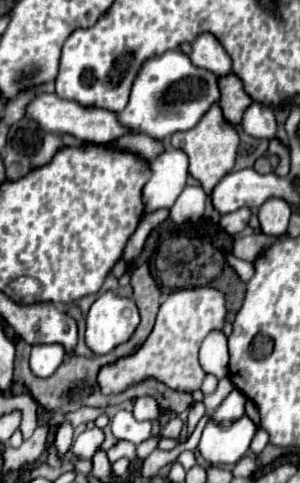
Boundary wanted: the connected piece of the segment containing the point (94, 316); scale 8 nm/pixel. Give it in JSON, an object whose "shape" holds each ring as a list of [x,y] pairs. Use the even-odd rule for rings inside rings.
{"shape":[[[113,290],[103,292],[89,308],[87,314],[87,330],[85,330],[85,342],[95,354],[107,354],[121,342],[129,340],[139,324],[139,310],[131,298],[123,298]]]}

